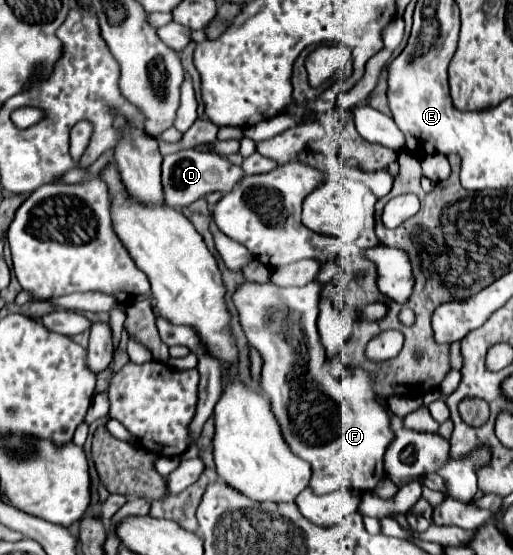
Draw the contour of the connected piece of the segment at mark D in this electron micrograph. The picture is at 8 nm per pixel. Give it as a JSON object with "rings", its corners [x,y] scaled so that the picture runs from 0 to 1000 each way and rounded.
{"rings":[[[378,268],[324,279],[316,294],[316,333],[320,333],[324,369],[343,373],[343,377],[366,373],[370,366],[378,366],[382,359],[413,344],[444,348],[448,341],[456,341],[456,333],[464,333],[464,326],[472,326],[472,319],[476,319],[472,301],[452,297],[441,283],[421,279],[421,276],[390,276]]]}

